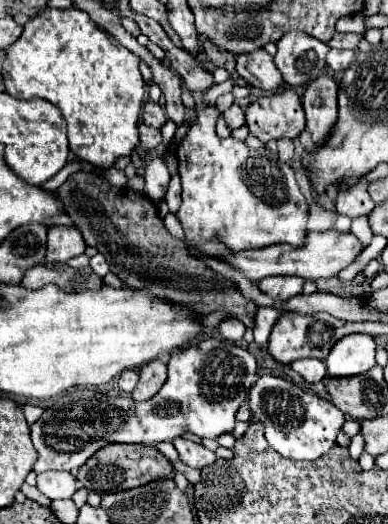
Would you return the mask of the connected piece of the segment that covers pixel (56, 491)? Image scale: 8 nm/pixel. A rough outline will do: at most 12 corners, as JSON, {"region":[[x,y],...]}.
{"region":[[69,471],[37,475],[37,489],[49,499],[71,499],[77,479]]}

